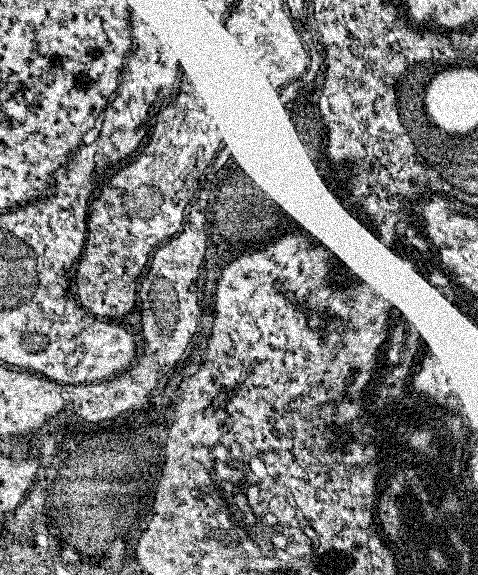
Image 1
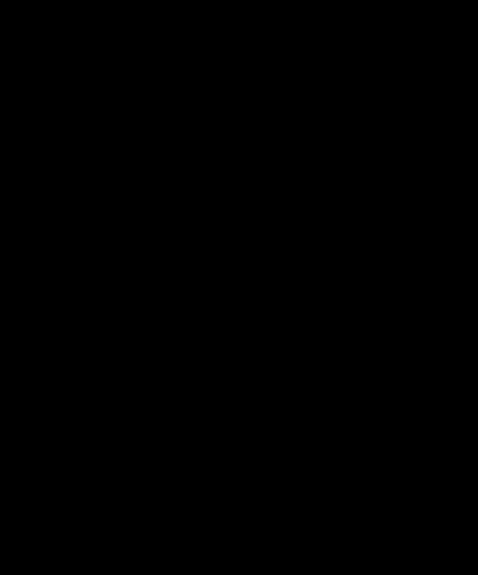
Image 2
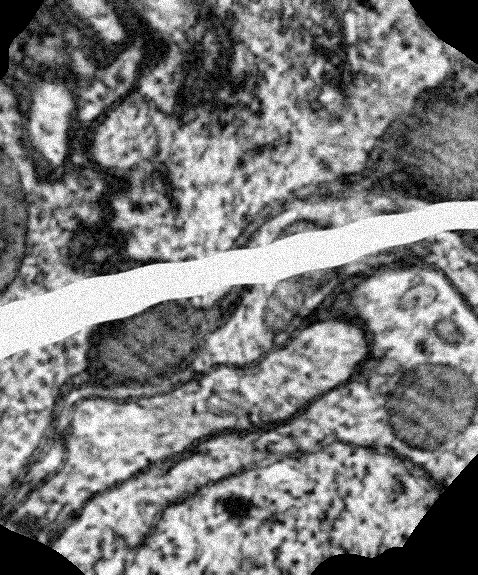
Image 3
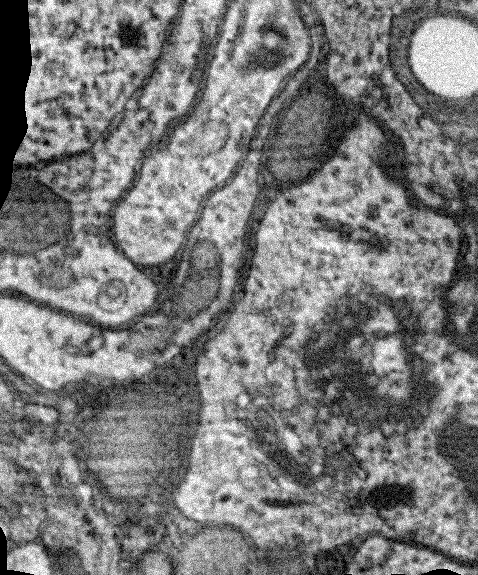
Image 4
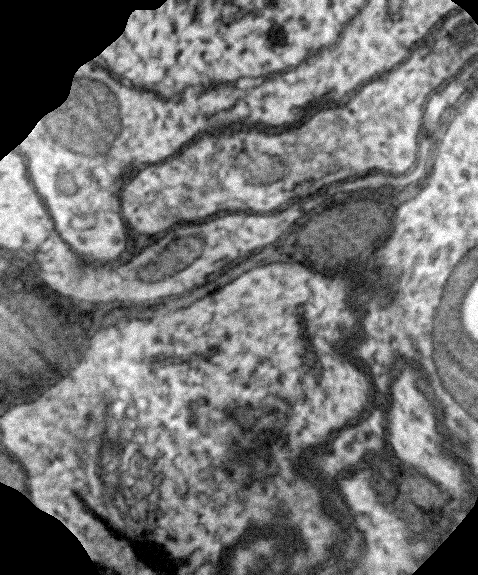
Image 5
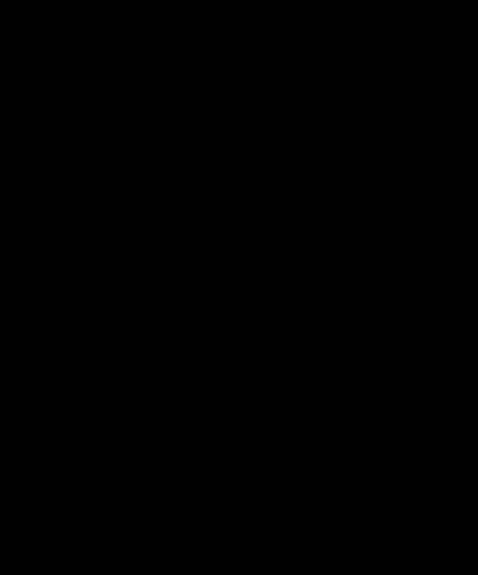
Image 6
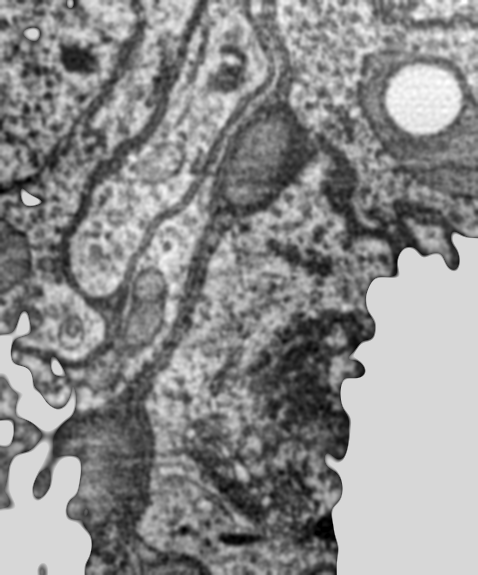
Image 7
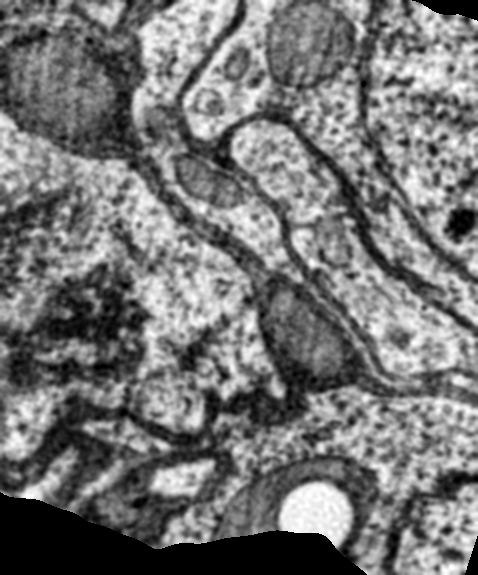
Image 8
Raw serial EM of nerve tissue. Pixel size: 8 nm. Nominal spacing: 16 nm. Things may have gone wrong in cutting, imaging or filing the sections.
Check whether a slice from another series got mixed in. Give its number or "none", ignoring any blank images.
none

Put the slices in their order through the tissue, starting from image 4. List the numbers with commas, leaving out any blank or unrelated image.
4, 7, 8, 3, 5, 1

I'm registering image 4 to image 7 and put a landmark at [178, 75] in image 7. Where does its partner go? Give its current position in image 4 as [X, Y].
[216, 52]

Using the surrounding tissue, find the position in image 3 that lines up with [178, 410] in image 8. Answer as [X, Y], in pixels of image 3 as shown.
[117, 140]

